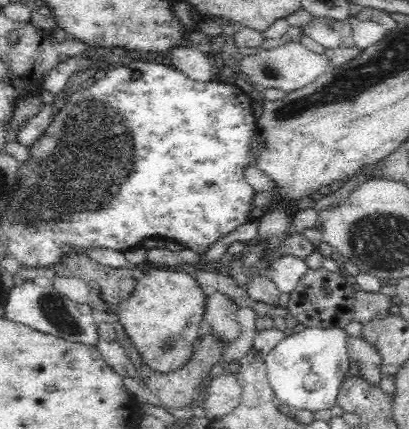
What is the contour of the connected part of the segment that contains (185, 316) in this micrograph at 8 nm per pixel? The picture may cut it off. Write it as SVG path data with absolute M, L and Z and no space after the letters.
M154 268L137 280L130 298L119 302L117 316L145 366L156 372L170 372L186 364L198 343L207 297L196 278L184 270Z

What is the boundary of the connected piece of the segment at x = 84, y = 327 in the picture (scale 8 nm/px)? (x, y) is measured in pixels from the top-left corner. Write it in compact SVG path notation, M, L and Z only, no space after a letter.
M30 280L16 285L10 291L3 316L12 322L22 323L55 338L96 347L100 335L98 335L92 310L91 304L88 302L84 302L84 304L74 302L60 294L53 286L42 287Z

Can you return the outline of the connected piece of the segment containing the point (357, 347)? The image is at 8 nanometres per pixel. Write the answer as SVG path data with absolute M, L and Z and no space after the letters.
M351 337L348 340L347 358L354 360L361 374L370 384L381 381L382 357L374 346L361 337Z

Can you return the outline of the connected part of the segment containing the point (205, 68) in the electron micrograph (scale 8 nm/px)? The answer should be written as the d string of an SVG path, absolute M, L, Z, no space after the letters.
M181 45L170 52L172 67L186 73L194 81L209 82L213 79L213 68L206 54L202 54L192 45Z

